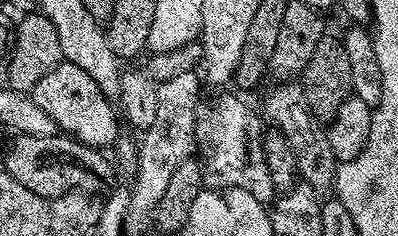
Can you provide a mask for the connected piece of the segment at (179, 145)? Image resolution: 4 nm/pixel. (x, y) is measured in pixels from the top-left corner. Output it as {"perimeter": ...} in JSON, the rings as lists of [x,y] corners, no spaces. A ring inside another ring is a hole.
{"perimeter":[[[193,73],[179,79],[167,79],[157,86],[159,104],[155,107],[155,123],[140,134],[136,174],[132,182],[134,204],[152,208],[163,197],[164,188],[179,163],[190,160],[195,153],[197,135],[197,81]]]}

